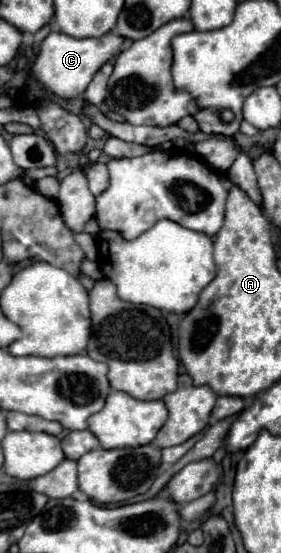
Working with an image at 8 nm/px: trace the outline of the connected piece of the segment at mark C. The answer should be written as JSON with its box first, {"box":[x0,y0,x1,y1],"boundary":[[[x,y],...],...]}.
{"box":[33,31,123,97],"boundary":[[[51,31],[45,41],[41,43],[41,51],[35,59],[35,65],[33,65],[33,73],[35,77],[45,85],[45,89],[49,93],[55,93],[57,97],[79,97],[89,81],[93,79],[93,75],[109,61],[109,59],[115,59],[119,53],[121,53],[121,47],[123,47],[123,37],[109,31],[105,33],[103,37],[97,37],[97,39],[75,39],[75,37],[69,37],[61,31]]]}

